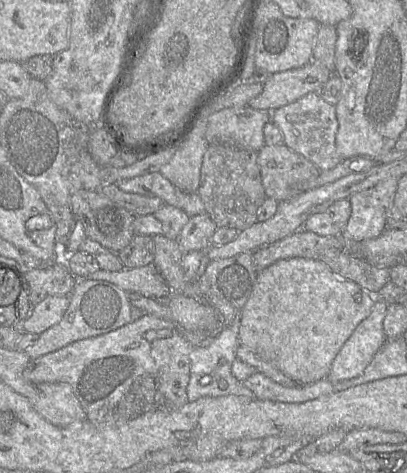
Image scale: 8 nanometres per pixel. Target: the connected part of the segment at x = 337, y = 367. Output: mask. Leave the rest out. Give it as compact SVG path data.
M377 298L370 314L354 329L332 362L326 379L340 382L360 376L387 341L383 330L388 301Z

